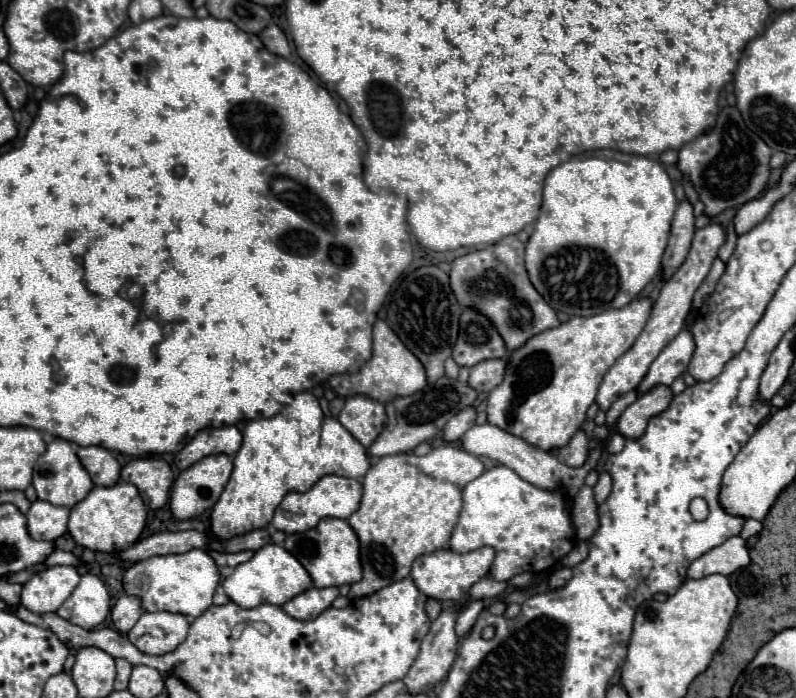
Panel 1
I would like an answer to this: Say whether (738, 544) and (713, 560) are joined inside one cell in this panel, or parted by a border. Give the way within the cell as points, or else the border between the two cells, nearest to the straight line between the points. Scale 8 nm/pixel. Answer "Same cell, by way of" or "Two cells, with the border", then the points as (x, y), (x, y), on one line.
Same cell, by way of (725, 556)

